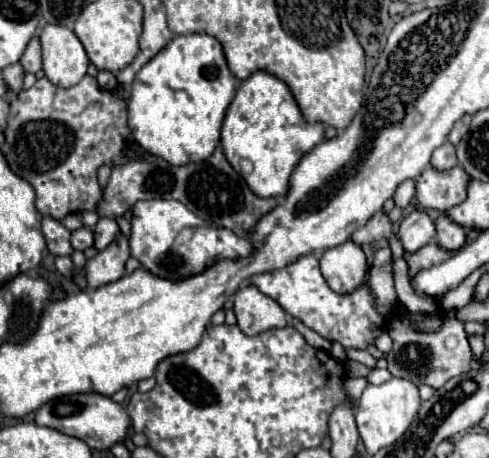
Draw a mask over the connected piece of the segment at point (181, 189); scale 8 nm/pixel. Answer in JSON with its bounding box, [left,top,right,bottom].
[96,146,278,236]

